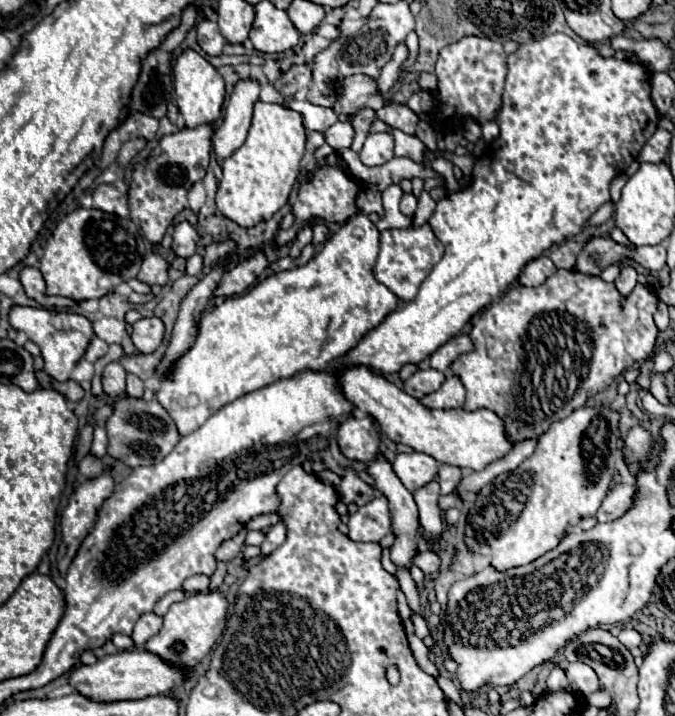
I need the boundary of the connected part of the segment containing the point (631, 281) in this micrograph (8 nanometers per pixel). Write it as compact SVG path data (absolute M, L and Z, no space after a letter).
M621 265L621 273L615 279L615 287L621 293L631 293L631 289L635 287L635 283L637 283L637 271L631 265Z

